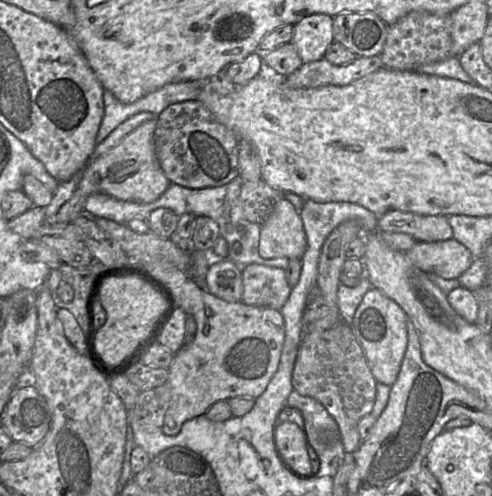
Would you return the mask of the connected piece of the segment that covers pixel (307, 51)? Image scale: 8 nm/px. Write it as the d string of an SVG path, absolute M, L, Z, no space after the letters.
M314 13L294 25L291 42L303 63L323 59L333 41L333 17L330 15Z

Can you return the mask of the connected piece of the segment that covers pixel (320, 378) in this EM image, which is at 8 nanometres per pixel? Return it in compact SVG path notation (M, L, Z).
M340 321L325 331L307 331L304 328L304 339L292 373L293 389L319 401L334 418L346 453L355 452L362 442L358 424L372 412L376 400L376 383L351 325Z

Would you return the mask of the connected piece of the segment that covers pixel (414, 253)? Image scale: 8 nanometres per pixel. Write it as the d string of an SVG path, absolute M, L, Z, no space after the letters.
M454 238L436 242L417 241L405 253L417 268L443 279L458 279L475 260L469 249Z

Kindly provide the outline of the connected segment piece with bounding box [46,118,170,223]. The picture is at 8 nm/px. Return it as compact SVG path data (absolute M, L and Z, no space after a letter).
M156 118L145 121L126 135L119 145L91 159L81 171L80 182L72 197L63 204L53 218L48 218L46 221L72 223L84 213L84 203L94 193L105 193L119 200L140 203L150 203L158 199L167 190L170 181L163 172L155 151L156 124Z

